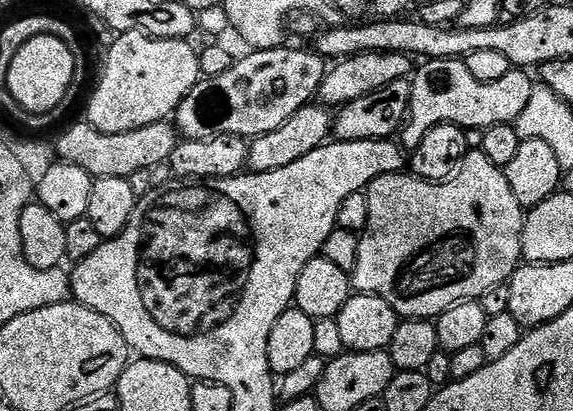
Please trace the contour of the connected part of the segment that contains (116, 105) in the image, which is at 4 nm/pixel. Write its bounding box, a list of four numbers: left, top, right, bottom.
[85,32,202,134]

